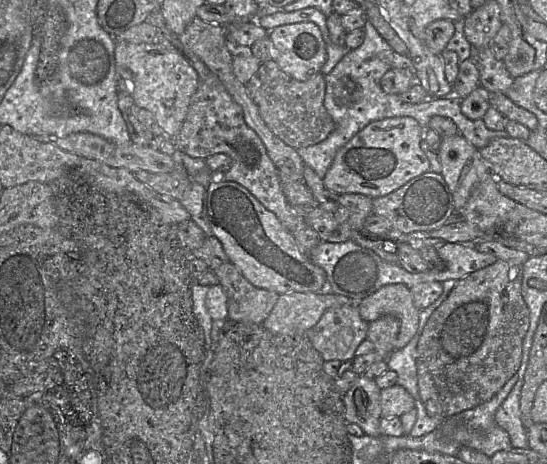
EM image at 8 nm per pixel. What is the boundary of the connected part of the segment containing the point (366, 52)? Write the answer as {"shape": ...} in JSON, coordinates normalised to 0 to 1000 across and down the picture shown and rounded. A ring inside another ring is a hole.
{"shape":[[[673,43],[665,65],[667,82],[660,99],[638,110],[614,138],[609,151],[592,164],[596,179],[592,226],[611,261],[611,280],[594,302],[578,310],[578,319],[556,321],[556,325],[543,321],[558,353],[567,358],[585,384],[590,386],[594,381],[616,328],[675,265],[691,259],[720,252],[751,252],[762,259],[777,282],[784,274],[790,252],[808,250],[823,254],[837,274],[839,287],[874,321],[887,317],[907,297],[929,293],[923,280],[896,280],[887,269],[883,256],[861,259],[854,254],[843,239],[843,216],[832,205],[814,211],[784,211],[768,224],[750,224],[737,220],[731,205],[715,205],[702,198],[697,188],[700,162],[715,147],[748,144],[751,140],[750,123],[724,114]],[[627,166],[656,179],[662,190],[660,211],[644,226],[616,222],[616,194],[623,196],[620,175],[627,172]]]}

